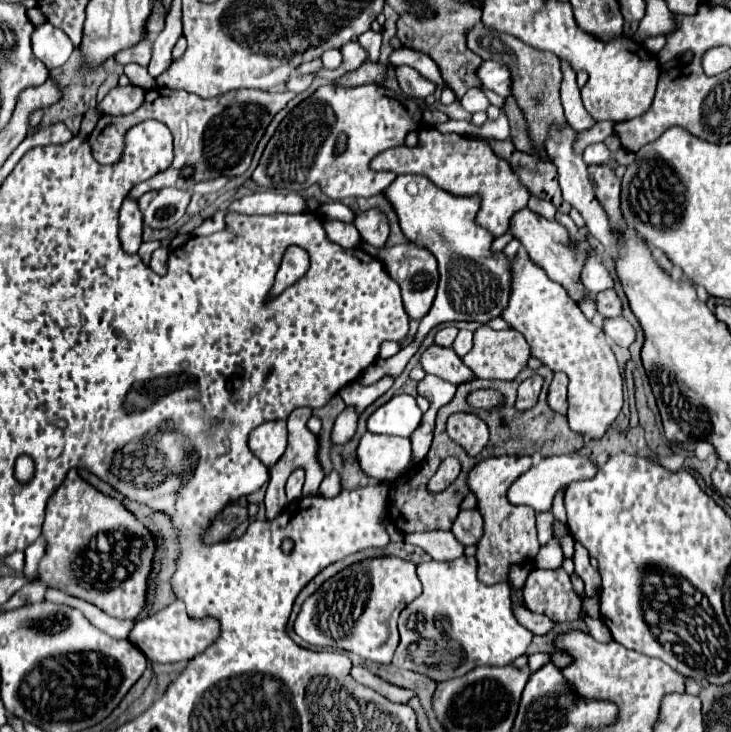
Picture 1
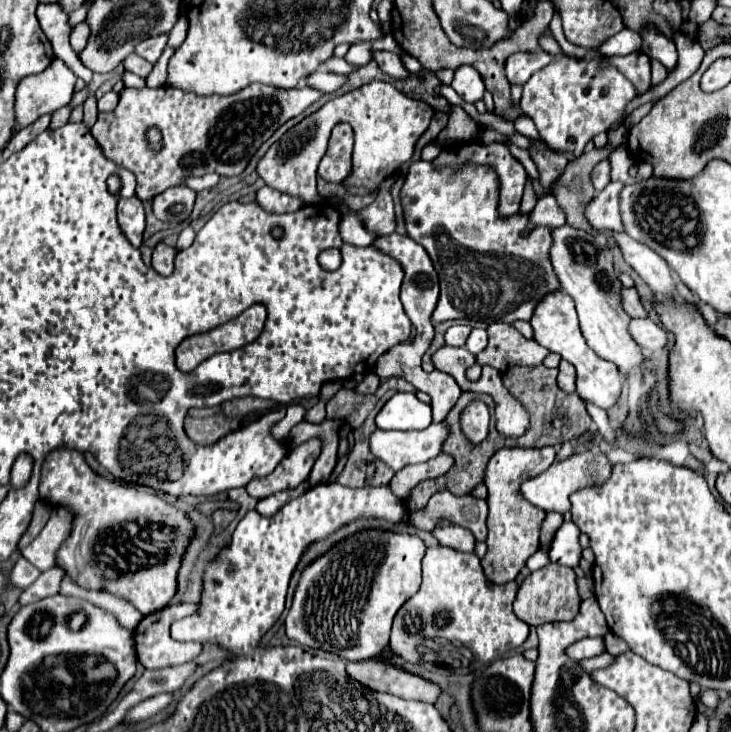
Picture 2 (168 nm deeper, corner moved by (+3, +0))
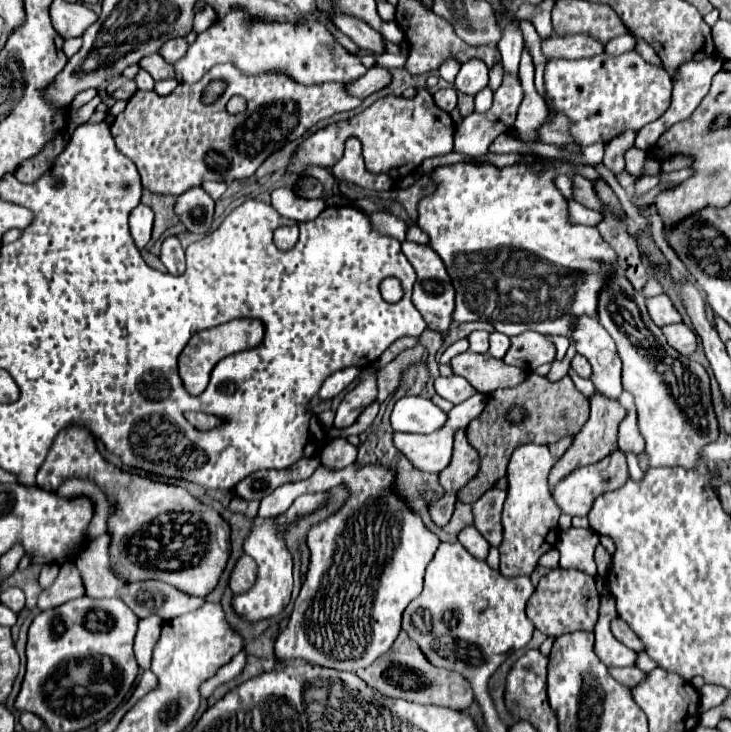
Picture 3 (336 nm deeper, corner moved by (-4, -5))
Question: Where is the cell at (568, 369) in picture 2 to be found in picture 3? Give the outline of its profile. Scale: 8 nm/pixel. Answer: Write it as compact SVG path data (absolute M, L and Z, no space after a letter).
M575 355L573 361L571 361L571 367L573 367L573 371L575 371L579 377L589 379L589 375L591 375L591 365L589 365L589 361L587 361L585 357Z

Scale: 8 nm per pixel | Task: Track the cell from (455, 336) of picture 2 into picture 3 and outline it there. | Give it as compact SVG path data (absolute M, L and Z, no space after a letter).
M473 331L467 339L469 339L469 349L473 353L487 353L487 349L489 349L489 333L487 331Z

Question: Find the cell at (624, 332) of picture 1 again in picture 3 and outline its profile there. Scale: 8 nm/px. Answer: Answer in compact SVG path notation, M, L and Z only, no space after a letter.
M673 323L673 325L665 325L661 327L661 331L667 337L667 343L677 349L681 355L691 355L697 347L697 335L683 323Z

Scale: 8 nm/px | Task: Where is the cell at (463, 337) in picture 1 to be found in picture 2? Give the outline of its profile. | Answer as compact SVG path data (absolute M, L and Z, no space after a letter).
M474 328L472 334L470 334L470 338L468 338L468 342L466 342L466 348L468 348L472 354L478 354L478 352L482 352L486 346L488 346L488 334L486 334L486 330Z

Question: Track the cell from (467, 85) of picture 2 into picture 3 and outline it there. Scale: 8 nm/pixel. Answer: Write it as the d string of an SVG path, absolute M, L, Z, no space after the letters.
M471 59L461 65L461 71L457 73L455 79L455 89L465 93L465 95L477 95L481 89L489 85L489 75L487 67L483 65L481 59Z

